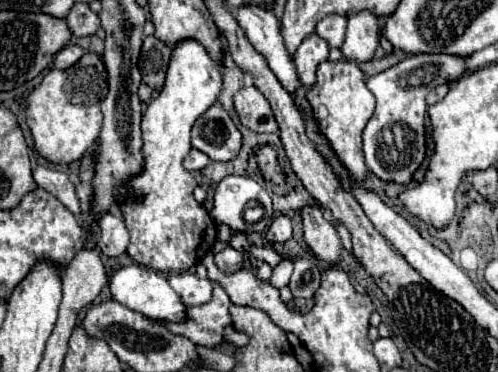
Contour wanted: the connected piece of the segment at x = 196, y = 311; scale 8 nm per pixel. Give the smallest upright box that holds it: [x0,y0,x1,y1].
[159,281,231,347]

